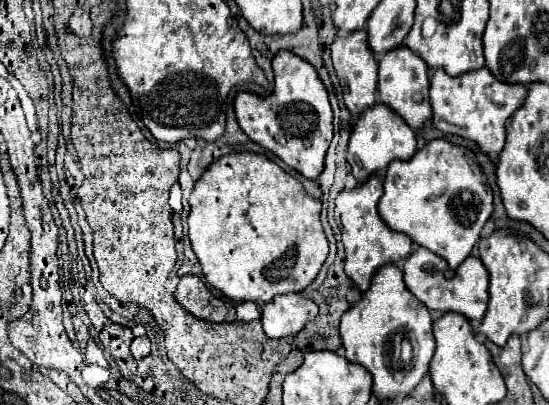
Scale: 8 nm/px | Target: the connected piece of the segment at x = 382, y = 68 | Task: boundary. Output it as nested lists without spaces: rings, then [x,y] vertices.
[[[407,47],[393,49],[379,57],[379,101],[391,107],[411,129],[421,129],[425,121],[431,119],[431,103],[429,103],[429,67],[421,57],[413,55]]]

